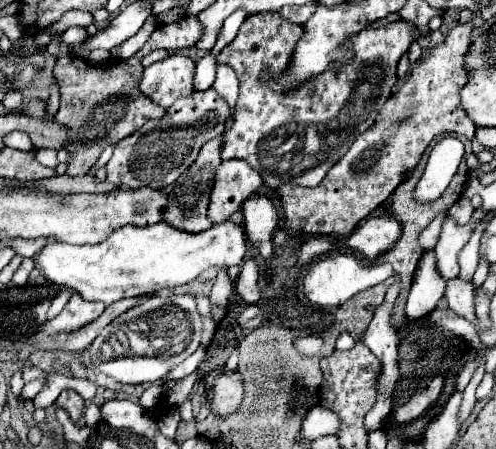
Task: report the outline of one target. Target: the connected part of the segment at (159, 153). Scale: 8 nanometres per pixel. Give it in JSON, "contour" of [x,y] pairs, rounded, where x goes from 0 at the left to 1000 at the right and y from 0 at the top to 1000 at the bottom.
{"contour":[[[429,198],[413,207],[385,207],[381,216],[361,216],[337,243],[337,269],[353,283],[321,283],[321,269],[296,269],[280,292],[252,305],[232,323],[228,350],[216,363],[216,403],[248,421],[333,421],[349,412],[361,390],[369,390],[393,359],[401,332],[429,305],[442,305],[454,292],[462,256],[458,225],[442,225],[442,212]]]}

